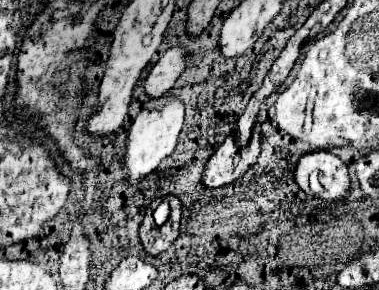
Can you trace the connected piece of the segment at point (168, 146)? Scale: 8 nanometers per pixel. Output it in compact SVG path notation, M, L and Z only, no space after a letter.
M170 98L170 102L162 108L162 110L142 110L130 124L128 130L128 142L126 142L126 150L124 150L124 170L126 170L126 182L130 186L138 186L148 174L152 174L158 164L170 156L176 148L176 140L178 134L182 130L182 122L184 122L184 104L180 104L180 100Z

